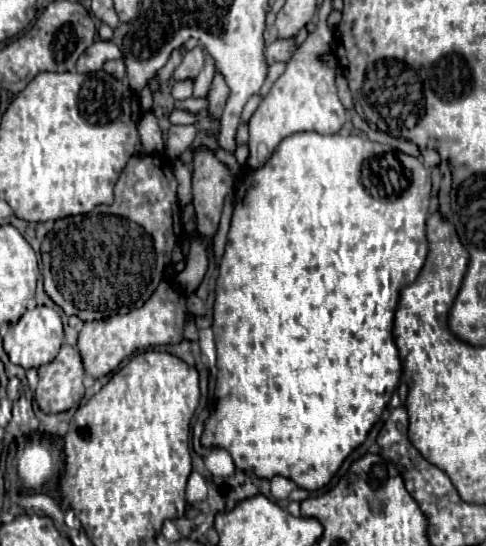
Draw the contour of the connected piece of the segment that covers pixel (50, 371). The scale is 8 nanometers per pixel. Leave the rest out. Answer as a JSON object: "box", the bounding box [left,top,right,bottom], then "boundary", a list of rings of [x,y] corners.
{"box":[34,345,84,413],"boundary":[[[62,345],[52,363],[38,367],[38,387],[34,399],[44,413],[62,413],[84,397],[84,367],[76,347]]]}

